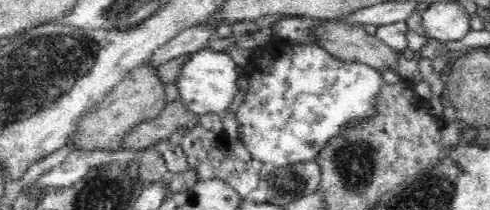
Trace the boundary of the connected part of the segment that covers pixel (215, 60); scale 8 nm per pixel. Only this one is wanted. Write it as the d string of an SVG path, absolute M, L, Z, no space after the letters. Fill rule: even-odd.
M202 49L192 54L191 60L188 60L188 63L180 70L180 77L176 80L180 101L190 112L199 116L226 110L239 93L240 76L236 72L236 67L232 58L224 51L212 52L209 49Z

